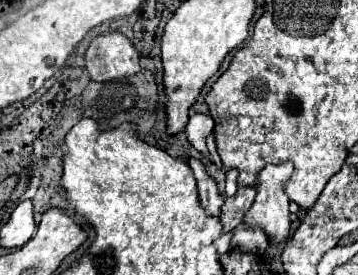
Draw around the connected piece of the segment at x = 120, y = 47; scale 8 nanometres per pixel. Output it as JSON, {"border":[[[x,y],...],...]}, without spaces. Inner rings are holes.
{"border":[[[123,33],[97,35],[85,53],[85,67],[93,81],[129,77],[139,71],[139,51]]]}

